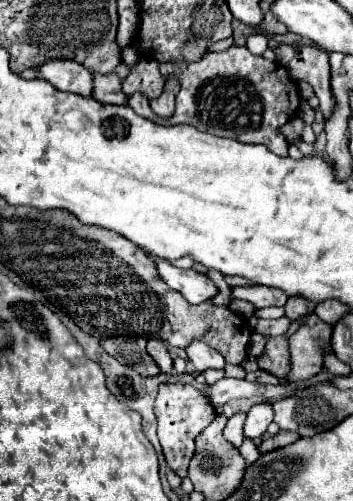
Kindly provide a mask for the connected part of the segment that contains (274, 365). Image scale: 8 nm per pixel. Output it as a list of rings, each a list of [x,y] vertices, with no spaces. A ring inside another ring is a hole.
[[[286,336],[268,338],[264,354],[260,358],[256,358],[258,368],[268,370],[270,374],[274,374],[276,378],[280,378],[282,382],[284,382],[286,374],[290,372],[290,352],[288,352],[286,344],[288,344]]]

